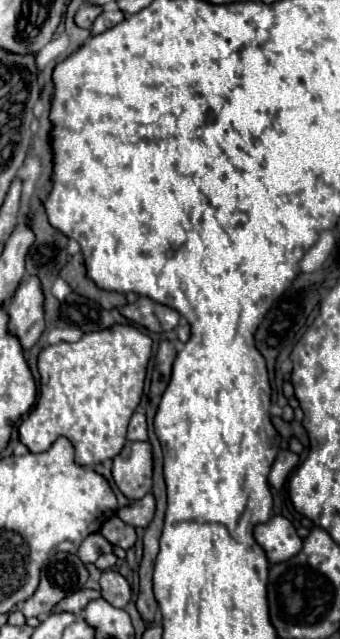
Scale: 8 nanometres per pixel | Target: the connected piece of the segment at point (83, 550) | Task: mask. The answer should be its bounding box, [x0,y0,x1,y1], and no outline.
[76,533,112,563]

